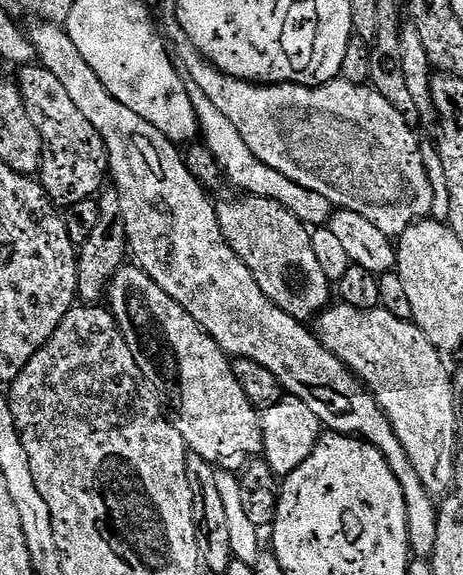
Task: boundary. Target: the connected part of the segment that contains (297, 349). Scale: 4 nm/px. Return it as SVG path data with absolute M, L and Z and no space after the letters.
M43 21L36 25L28 27L27 33L37 50L40 65L55 72L59 84L67 88L67 96L75 100L75 108L91 120L103 140L109 157L107 174L112 189L119 196L132 261L159 284L171 300L183 304L226 354L263 364L263 368L279 380L286 395L303 400L303 404L319 416L326 431L352 434L379 448L391 472L395 472L399 488L403 488L409 549L417 556L432 555L438 511L434 495L423 488L415 468L411 468L411 460L407 460L407 452L403 452L395 428L391 428L373 393L317 339L306 323L287 316L287 312L263 296L263 288L259 288L247 264L243 264L227 244L219 228L214 199L205 195L206 187L189 170L188 161L177 151L180 150L178 143L167 140L155 124L147 124L143 116L119 104L119 100L103 88L103 80L99 80L91 64L83 60L64 25Z

